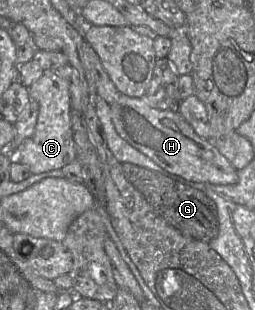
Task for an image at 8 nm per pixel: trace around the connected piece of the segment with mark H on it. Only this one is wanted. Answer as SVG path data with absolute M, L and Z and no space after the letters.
M120 94L111 105L111 118L117 133L124 140L170 173L190 181L214 185L238 181L237 170L212 145L212 140L198 136L177 110L155 109L145 101L145 96L134 98Z

